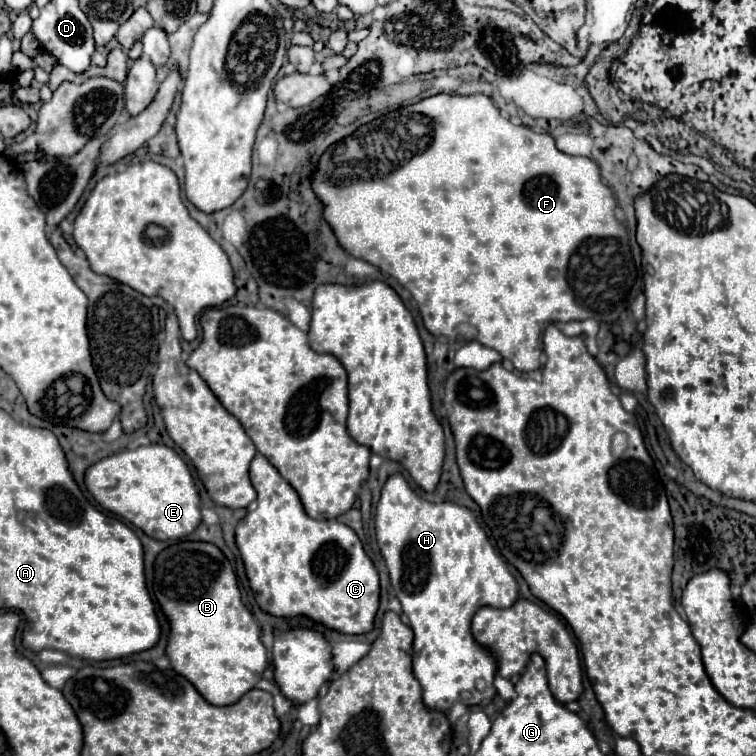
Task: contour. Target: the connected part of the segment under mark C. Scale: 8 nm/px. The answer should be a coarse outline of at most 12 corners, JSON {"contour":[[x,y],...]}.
{"contour":[[262,456],[236,526],[262,612],[340,634],[374,626],[356,532],[312,520]]}

